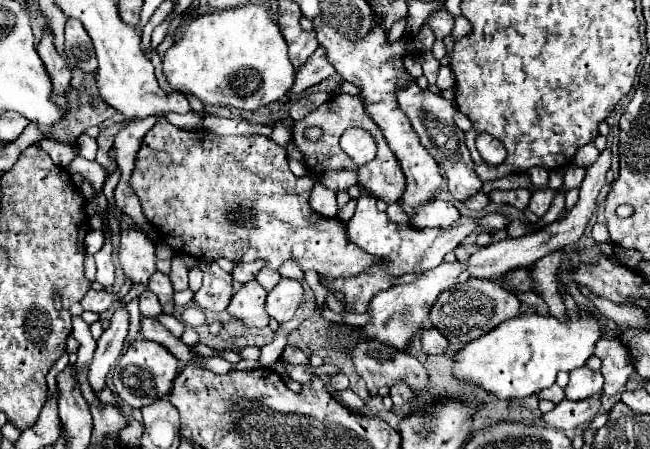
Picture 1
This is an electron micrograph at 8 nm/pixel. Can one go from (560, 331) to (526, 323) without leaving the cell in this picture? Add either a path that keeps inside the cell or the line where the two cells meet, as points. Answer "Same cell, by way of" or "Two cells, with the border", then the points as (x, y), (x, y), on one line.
Same cell, by way of (543, 329)

